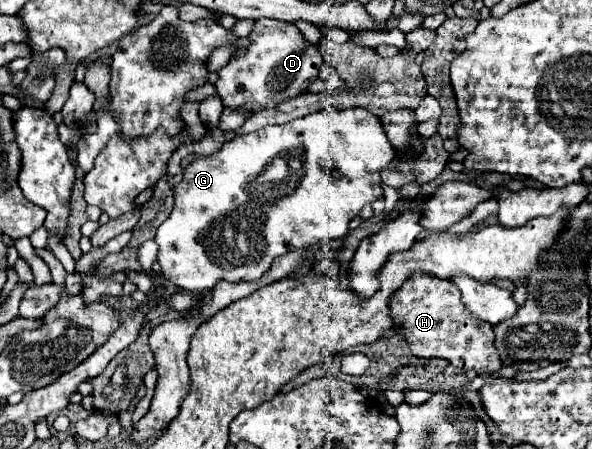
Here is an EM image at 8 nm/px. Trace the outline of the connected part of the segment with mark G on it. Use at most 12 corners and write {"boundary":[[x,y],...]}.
{"boundary":[[317,111],[193,157],[159,229],[173,285],[259,279],[341,239],[395,157]]}

